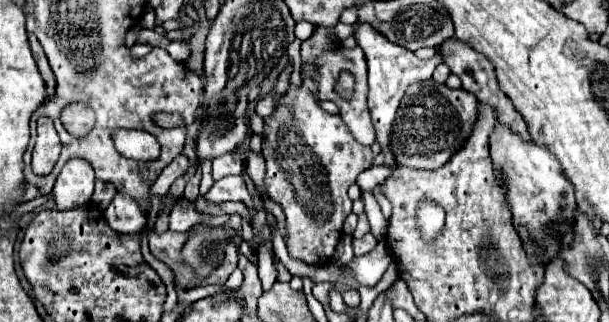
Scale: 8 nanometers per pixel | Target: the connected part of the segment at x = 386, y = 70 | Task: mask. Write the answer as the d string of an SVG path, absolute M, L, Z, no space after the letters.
M356 23L354 27L354 39L356 43L364 49L366 61L368 61L368 107L370 107L370 115L372 115L372 123L376 127L376 141L382 145L382 153L386 155L386 165L388 167L396 167L394 155L390 151L390 129L396 117L396 111L400 107L400 101L406 93L406 87L410 83L420 83L420 81L428 81L434 73L434 69L438 67L438 63L444 61L440 49L432 59L418 59L412 51L402 49L400 45L394 45L392 41L386 41L386 37L382 37L378 31L370 29L370 25L362 25Z

